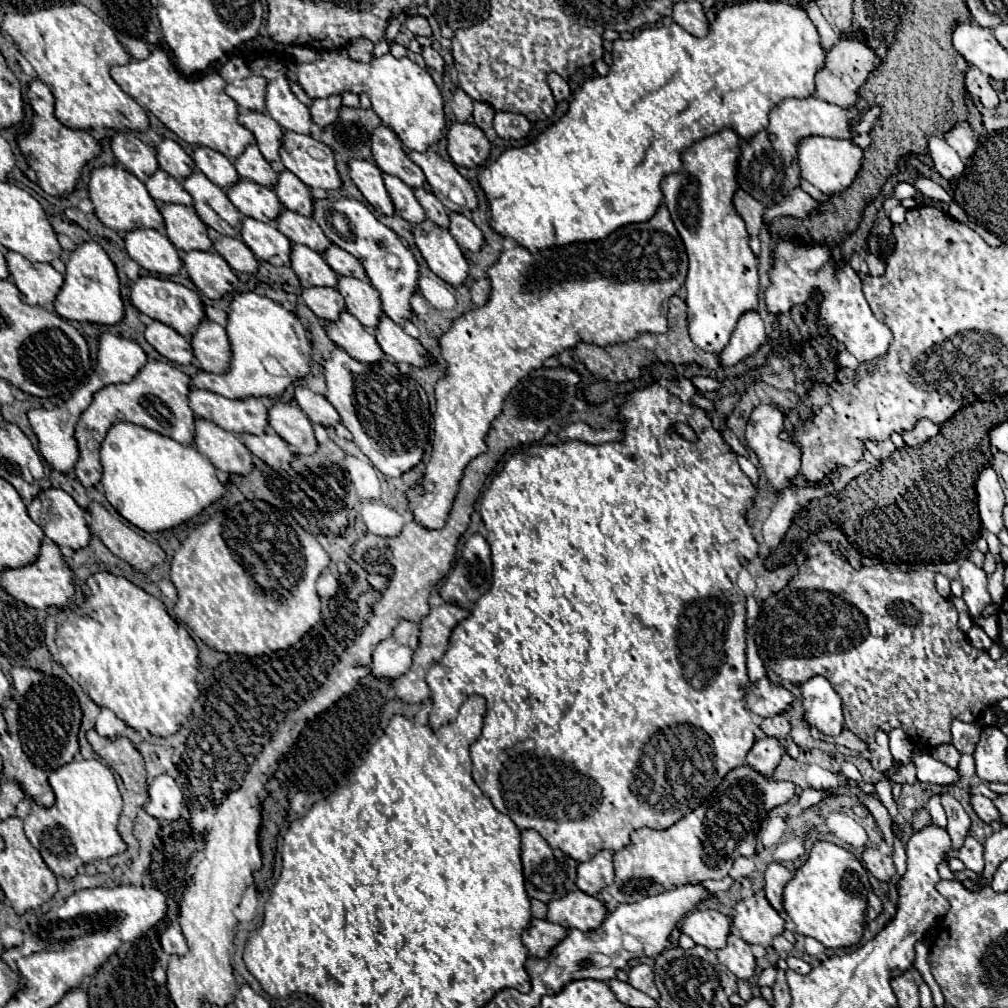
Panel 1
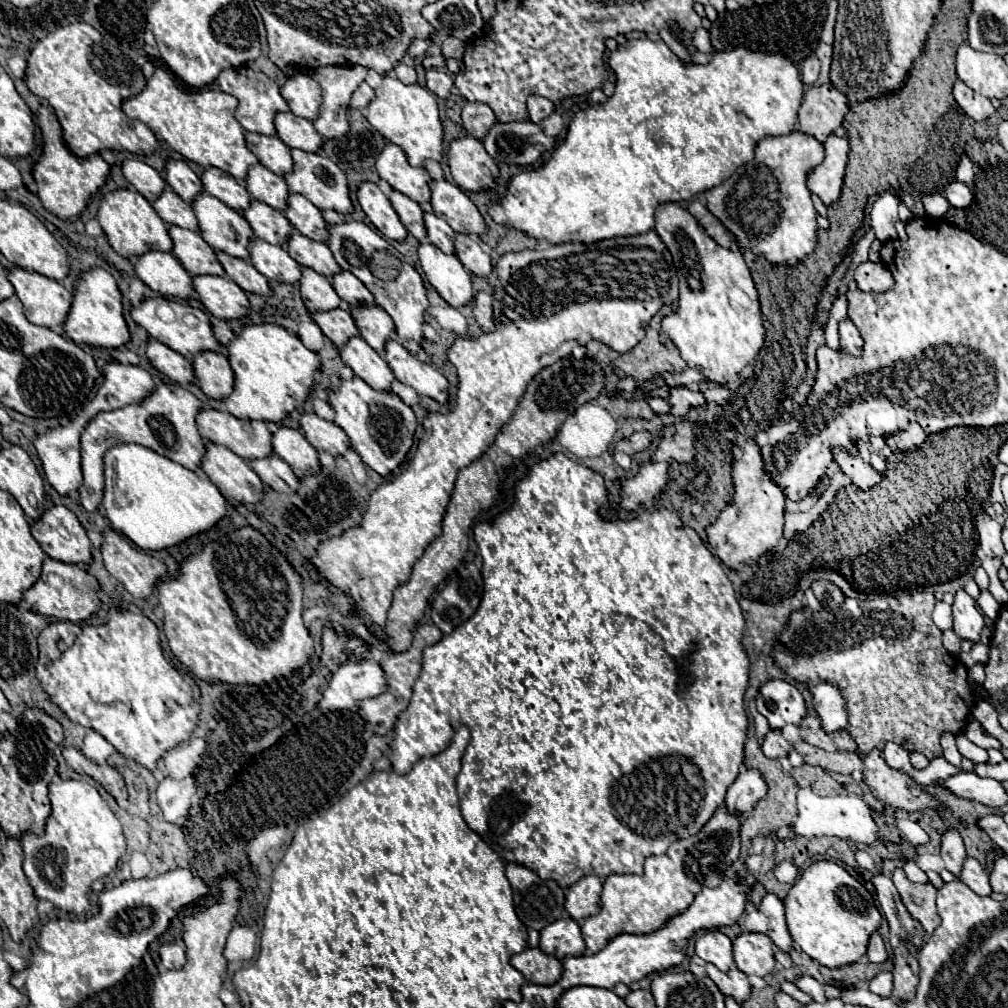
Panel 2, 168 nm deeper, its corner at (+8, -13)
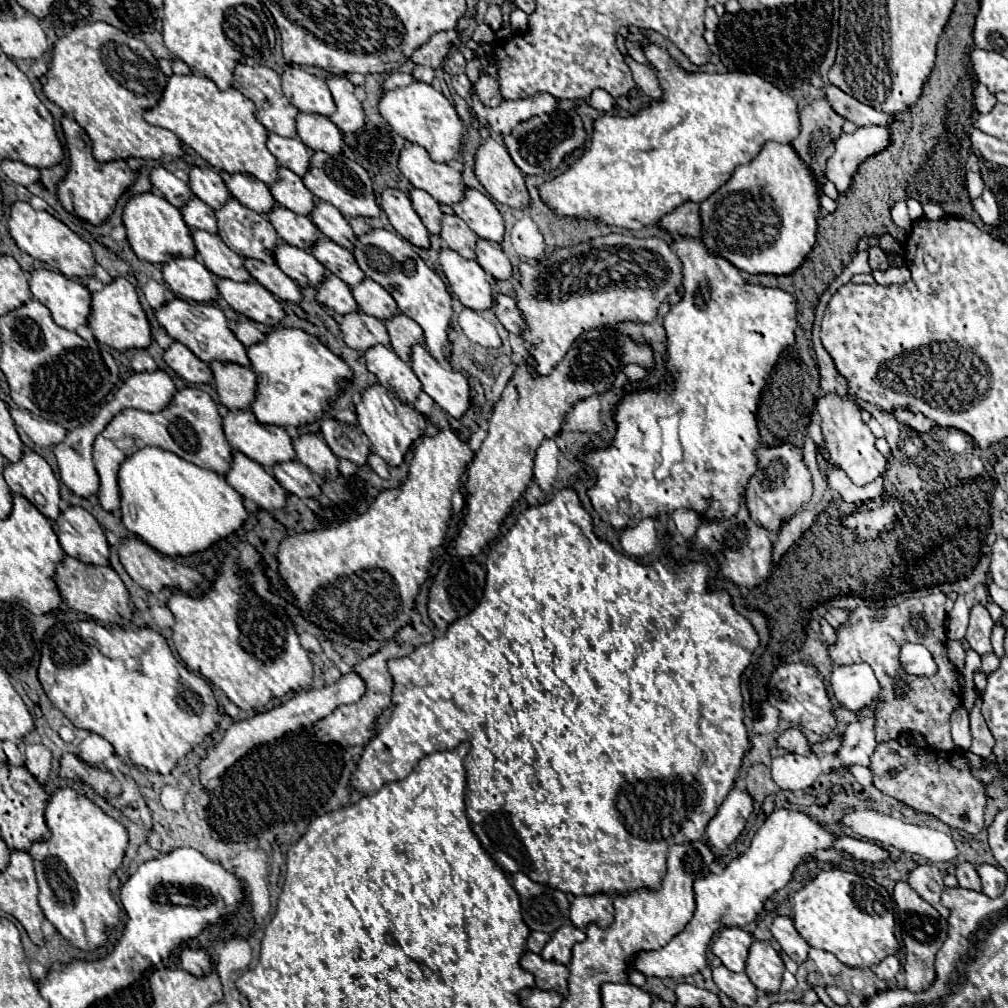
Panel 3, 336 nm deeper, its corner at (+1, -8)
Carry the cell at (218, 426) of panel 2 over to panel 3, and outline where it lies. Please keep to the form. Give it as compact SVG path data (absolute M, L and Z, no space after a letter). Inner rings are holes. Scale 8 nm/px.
M243 410L243 412L229 412L223 418L223 430L227 436L227 442L231 444L233 450L245 454L247 458L259 462L265 468L273 468L275 464L281 462L289 462L295 460L295 450L293 450L293 440L289 438L289 434L285 432L285 428L281 426L267 426L267 424L259 424L257 418L253 416L253 412Z

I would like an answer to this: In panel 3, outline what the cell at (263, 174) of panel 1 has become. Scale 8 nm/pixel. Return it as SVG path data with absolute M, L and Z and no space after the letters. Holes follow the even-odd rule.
M279 168L279 182L271 186L271 194L279 206L309 216L315 208L315 196L305 188L303 180L289 168Z

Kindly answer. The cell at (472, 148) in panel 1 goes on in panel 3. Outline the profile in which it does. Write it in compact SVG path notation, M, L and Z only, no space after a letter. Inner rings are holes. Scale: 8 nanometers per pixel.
M485 140L475 156L475 176L489 196L511 208L529 206L529 192L523 172L511 160L501 140Z

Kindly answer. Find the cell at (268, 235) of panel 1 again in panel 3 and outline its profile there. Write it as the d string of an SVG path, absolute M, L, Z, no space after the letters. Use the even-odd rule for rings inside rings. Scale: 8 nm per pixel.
M279 244L275 250L275 262L301 288L307 288L307 286L317 288L319 284L323 284L327 276L325 266L317 262L317 258L311 252L305 252L297 246Z

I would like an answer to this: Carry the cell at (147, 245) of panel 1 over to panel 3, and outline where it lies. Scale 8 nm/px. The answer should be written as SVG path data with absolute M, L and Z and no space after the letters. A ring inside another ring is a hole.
M173 258L163 266L167 286L189 300L211 302L219 300L219 290L213 274L195 258Z

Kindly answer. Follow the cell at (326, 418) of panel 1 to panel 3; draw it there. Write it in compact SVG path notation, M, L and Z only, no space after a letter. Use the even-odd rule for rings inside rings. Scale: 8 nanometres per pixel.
M327 418L321 422L321 434L337 458L347 458L357 466L367 464L371 444L359 426Z

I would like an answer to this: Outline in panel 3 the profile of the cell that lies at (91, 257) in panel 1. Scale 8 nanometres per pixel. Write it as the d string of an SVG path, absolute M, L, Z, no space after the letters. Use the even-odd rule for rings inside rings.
M115 278L101 292L93 294L89 326L93 330L93 336L101 344L107 344L107 346L111 346L115 350L149 348L151 346L151 326L149 326L149 320L145 316L145 310L139 304L137 290L125 278Z

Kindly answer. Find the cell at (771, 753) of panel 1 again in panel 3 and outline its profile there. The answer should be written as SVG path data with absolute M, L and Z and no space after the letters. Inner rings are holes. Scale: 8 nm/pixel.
M731 790L729 796L723 800L721 808L707 824L707 844L717 858L739 838L745 820L753 812L751 796L745 790Z

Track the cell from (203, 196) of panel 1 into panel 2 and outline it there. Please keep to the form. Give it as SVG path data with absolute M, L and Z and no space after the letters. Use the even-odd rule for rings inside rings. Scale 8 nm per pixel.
M206 191L196 195L192 209L200 225L200 235L212 249L248 259L248 239L252 229L238 211L230 209Z

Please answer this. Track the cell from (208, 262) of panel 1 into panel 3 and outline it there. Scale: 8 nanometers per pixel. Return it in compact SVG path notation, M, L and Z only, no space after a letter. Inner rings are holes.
M219 280L217 282L221 296L227 300L227 304L265 326L277 326L285 312L277 296L273 296L265 286L259 282L233 282L233 280Z

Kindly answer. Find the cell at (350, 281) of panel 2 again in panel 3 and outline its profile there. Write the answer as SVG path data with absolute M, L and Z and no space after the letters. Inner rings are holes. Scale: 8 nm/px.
M365 278L361 284L353 286L351 290L359 304L359 310L363 310L365 314L371 314L379 320L389 320L397 314L397 302L375 280Z

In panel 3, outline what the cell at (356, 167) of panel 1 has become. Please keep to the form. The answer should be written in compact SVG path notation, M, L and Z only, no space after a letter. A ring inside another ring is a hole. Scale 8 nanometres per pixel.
M385 190L381 194L381 208L387 214L389 222L393 224L393 228L405 238L409 240L413 246L419 248L429 248L431 240L429 240L429 230L425 228L425 224L421 222L419 214L413 210L411 200L405 192L401 190Z

